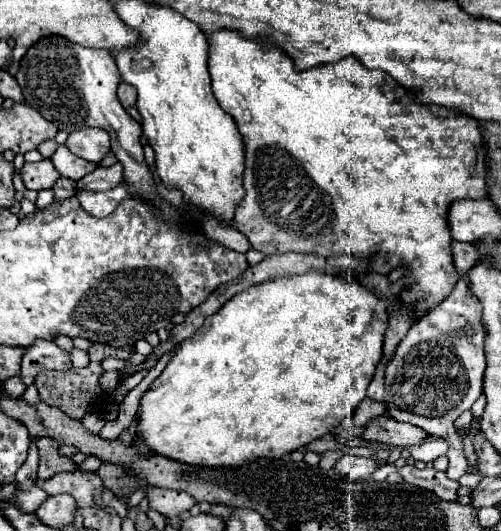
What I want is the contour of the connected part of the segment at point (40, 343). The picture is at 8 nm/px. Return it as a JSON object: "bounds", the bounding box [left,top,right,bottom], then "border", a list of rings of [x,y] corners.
{"bounds":[21,340,71,384],"border":[[[35,340],[31,348],[25,348],[21,362],[21,378],[25,384],[31,384],[33,378],[43,370],[69,370],[71,360],[69,352],[55,346],[51,340]]]}

